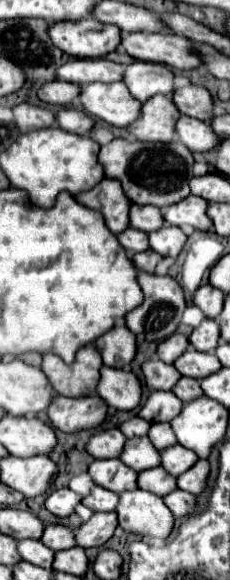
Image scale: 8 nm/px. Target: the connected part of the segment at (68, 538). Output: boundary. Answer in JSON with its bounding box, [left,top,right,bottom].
[41,525,77,551]

